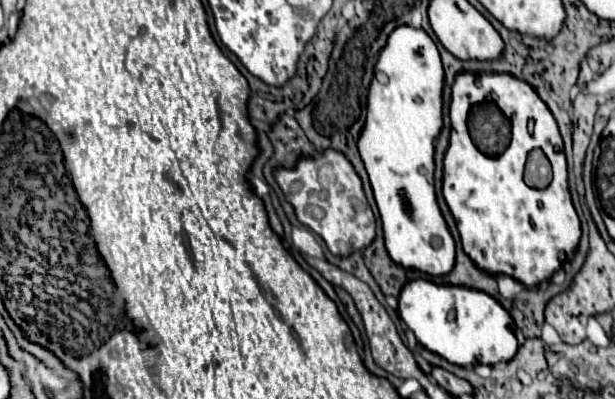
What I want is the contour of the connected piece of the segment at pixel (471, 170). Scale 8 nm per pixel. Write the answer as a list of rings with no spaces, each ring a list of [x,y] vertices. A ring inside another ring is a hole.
[[[497,73],[479,75],[479,77],[481,77],[481,101],[485,99],[485,101],[497,103],[499,109],[489,109],[489,125],[483,125],[483,133],[479,131],[481,125],[477,127],[469,123],[473,109],[449,109],[451,141],[445,153],[443,195],[457,221],[465,253],[481,271],[489,275],[509,275],[521,281],[525,287],[537,287],[539,283],[547,281],[555,271],[563,267],[563,263],[575,253],[581,239],[581,223],[571,203],[569,185],[567,185],[567,163],[563,153],[563,141],[551,111],[525,81],[519,81],[511,75],[497,75]],[[529,119],[535,121],[533,135],[527,133]],[[533,149],[541,149],[553,165],[553,181],[543,191],[531,189],[523,183],[523,165],[527,155]]]

